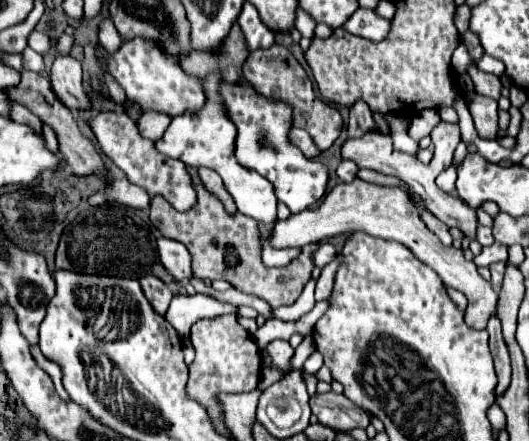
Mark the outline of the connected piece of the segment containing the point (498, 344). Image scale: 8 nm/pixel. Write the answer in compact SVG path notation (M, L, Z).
M498 311L490 317L486 331L490 333L490 351L492 351L494 367L496 367L496 375L498 375L496 393L504 393L504 389L508 389L508 385L510 385L510 355L508 355L506 341L502 337L502 325L498 319Z

